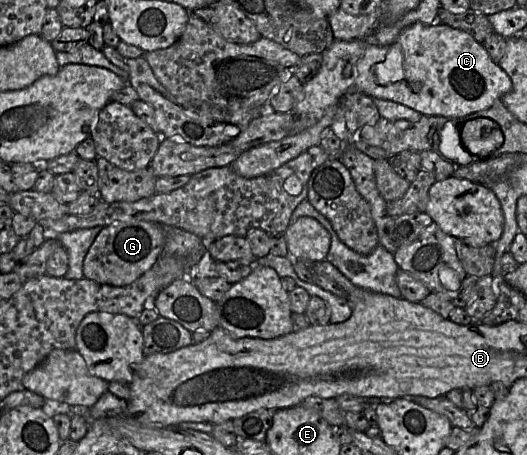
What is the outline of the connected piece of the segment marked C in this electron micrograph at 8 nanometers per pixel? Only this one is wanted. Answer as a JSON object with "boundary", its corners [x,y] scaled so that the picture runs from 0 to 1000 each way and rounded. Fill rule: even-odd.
{"boundary":[[[825,48],[818,55],[801,51],[778,55],[740,99],[696,99],[691,119],[677,136],[677,169],[662,202],[683,202],[706,215],[746,222],[803,255],[880,259],[930,237],[970,196],[968,169],[934,132],[907,90],[884,70]]]}

